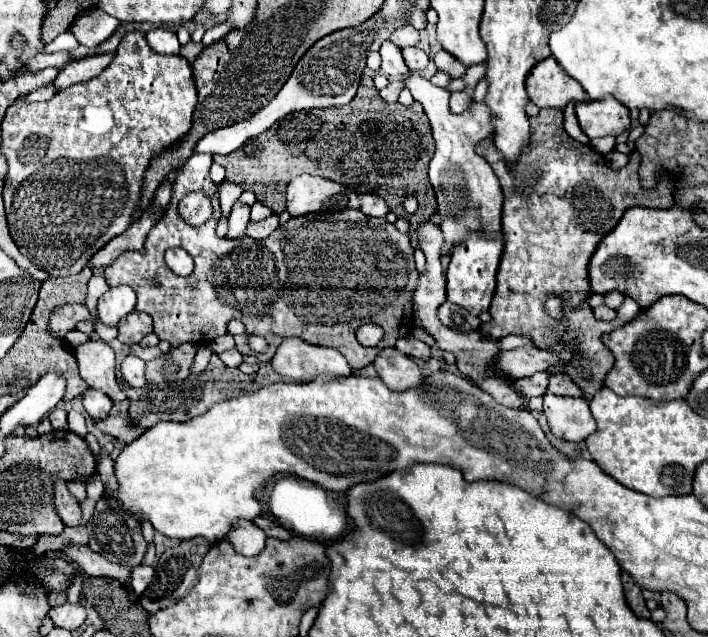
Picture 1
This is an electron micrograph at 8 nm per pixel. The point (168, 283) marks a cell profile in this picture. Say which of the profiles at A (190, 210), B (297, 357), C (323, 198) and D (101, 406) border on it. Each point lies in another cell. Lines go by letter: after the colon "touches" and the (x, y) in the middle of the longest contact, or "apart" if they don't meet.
A: touches (186, 195)
B: touches (317, 345)
C: touches (326, 210)
D: apart

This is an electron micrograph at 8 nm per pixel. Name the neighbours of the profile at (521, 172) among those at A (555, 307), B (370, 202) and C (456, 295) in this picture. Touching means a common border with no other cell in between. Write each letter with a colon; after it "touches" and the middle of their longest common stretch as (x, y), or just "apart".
A: touches (550, 315)
B: apart
C: touches (497, 272)

